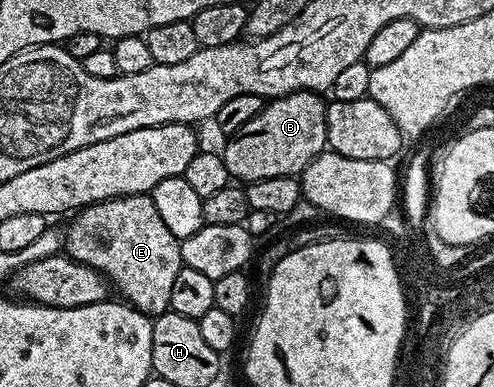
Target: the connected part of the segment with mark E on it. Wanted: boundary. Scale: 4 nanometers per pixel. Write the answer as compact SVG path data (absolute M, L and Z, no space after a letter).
M139 193L138 195L130 195L129 197L115 197L109 201L99 201L93 205L88 205L82 210L79 210L71 218L72 222L69 223L68 229L64 233L64 248L63 252L69 257L73 257L78 263L86 263L90 267L94 267L99 271L104 278L108 280L109 286L113 290L116 289L121 298L127 304L132 305L139 313L147 313L149 315L159 315L161 313L169 312L168 304L170 303L170 290L174 287L174 279L178 275L178 271L183 266L184 260L180 254L180 241L174 235L170 235L170 230L166 228L166 223L162 223L162 219L158 215L158 207L154 207L151 196L147 193Z

